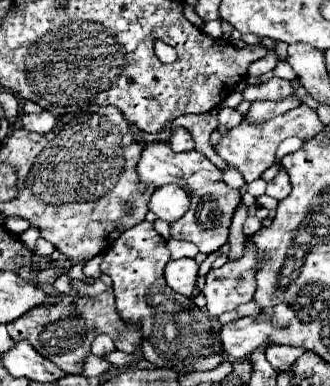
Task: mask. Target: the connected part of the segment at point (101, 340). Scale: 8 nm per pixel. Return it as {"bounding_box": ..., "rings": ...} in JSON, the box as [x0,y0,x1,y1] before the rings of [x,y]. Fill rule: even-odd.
{"bounding_box":[91,335,115,359],"rings":[[[107,335],[97,337],[97,339],[95,339],[95,343],[91,345],[91,353],[93,353],[93,355],[97,355],[99,359],[105,359],[105,357],[107,357],[107,353],[111,353],[111,351],[115,351],[115,345],[111,343],[111,339],[107,339]]]}

